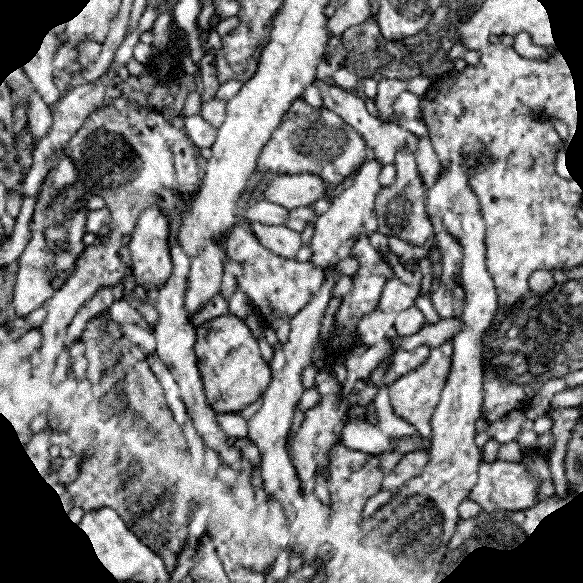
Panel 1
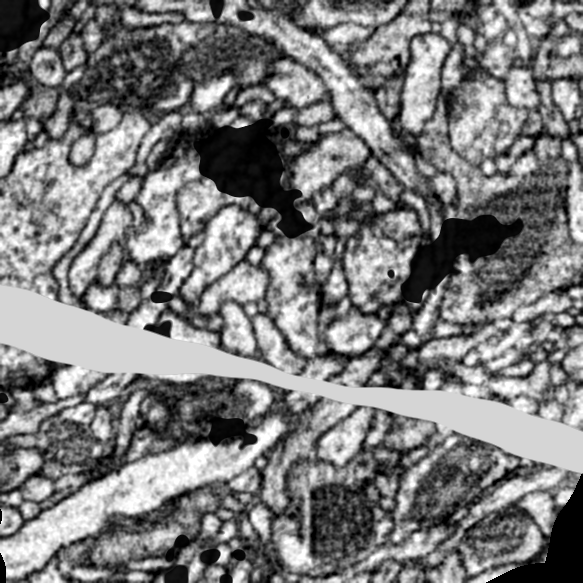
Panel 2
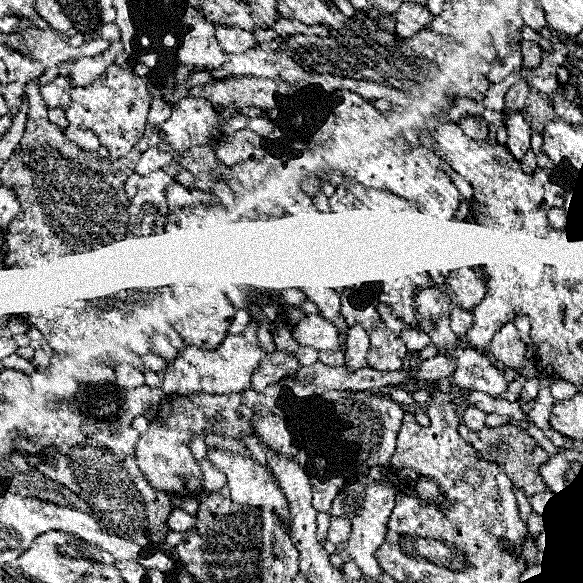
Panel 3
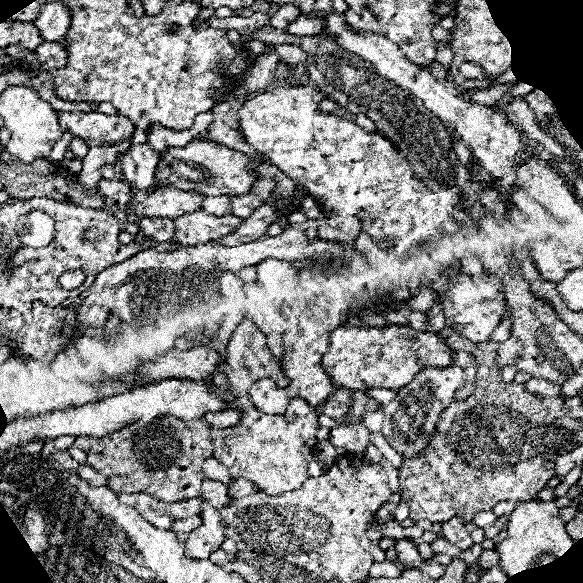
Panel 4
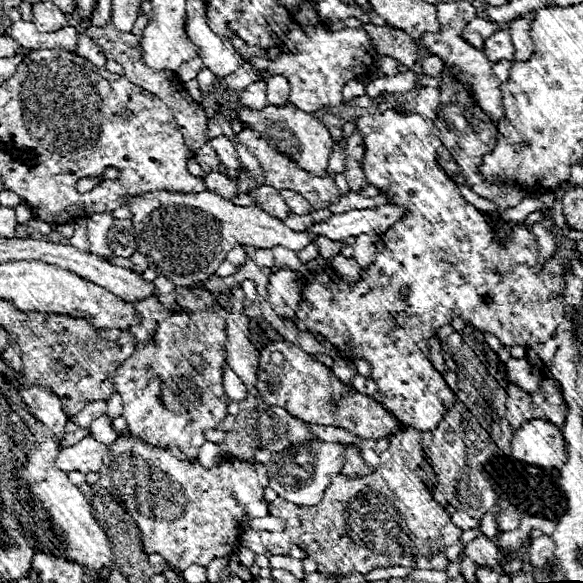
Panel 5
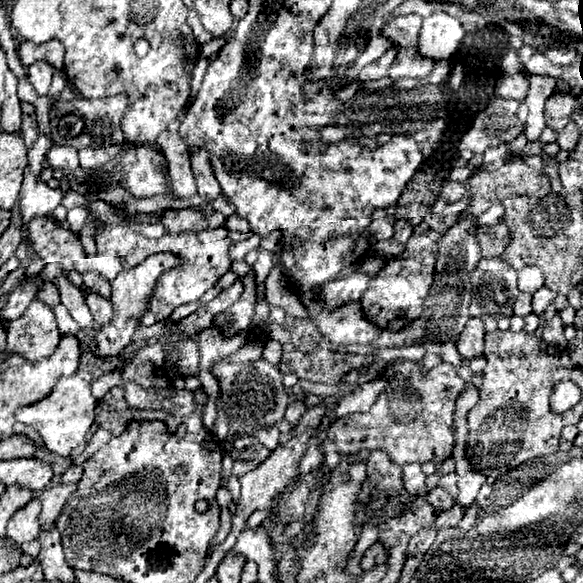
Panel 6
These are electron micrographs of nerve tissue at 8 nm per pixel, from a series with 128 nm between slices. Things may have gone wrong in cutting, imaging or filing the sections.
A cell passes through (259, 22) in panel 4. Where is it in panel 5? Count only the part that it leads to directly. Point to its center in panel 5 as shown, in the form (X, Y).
(330, 9)

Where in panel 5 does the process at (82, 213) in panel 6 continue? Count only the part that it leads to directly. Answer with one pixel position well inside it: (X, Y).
(405, 82)

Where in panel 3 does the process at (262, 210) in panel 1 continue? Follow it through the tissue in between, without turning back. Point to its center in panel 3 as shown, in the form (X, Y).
(356, 346)

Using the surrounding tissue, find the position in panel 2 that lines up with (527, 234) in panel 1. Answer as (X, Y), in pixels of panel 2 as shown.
(82, 158)

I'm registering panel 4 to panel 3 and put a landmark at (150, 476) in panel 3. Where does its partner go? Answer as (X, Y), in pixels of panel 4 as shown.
(260, 482)

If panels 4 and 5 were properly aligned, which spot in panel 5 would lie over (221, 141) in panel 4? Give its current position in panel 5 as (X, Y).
(328, 132)

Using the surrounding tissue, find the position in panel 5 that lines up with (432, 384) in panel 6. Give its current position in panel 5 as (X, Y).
(201, 420)

